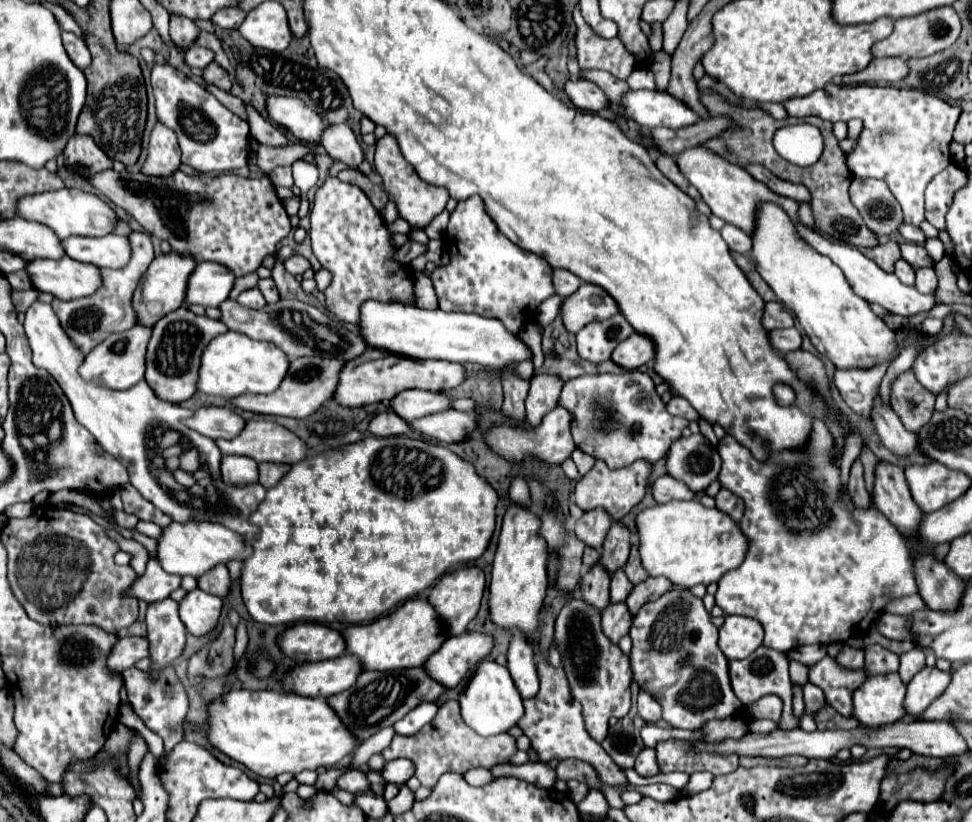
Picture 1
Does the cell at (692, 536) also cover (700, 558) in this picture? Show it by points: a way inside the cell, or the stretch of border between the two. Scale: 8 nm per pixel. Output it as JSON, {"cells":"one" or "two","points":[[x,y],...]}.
{"cells":"one","points":[[697,547]]}

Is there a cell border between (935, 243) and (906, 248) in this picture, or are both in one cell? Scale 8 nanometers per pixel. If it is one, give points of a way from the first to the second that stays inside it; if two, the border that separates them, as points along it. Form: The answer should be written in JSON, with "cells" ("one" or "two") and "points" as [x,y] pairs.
{"cells":"two","points":[[924,244],[929,255],[931,255],[931,258],[933,259],[934,265]]}

